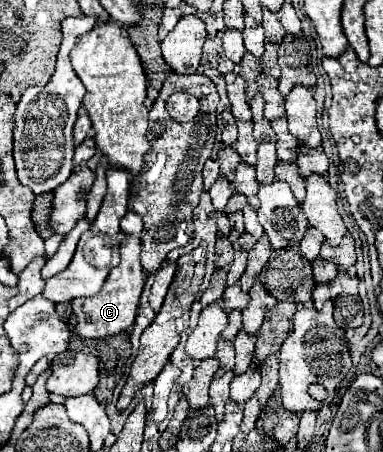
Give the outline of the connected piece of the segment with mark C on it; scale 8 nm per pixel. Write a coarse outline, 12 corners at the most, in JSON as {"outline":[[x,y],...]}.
{"outline":[[139,237],[101,291],[73,301],[77,335],[101,339],[133,325],[147,275]]}

